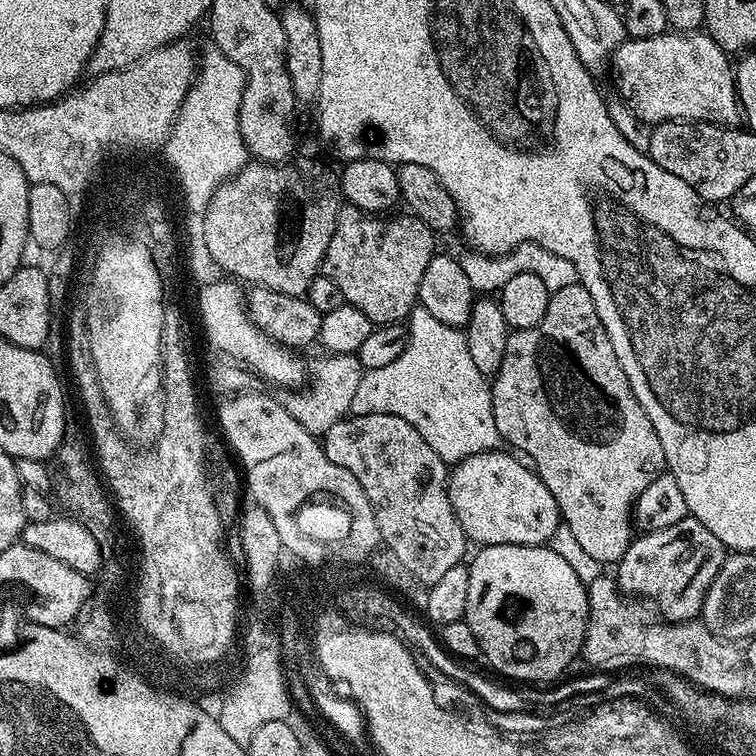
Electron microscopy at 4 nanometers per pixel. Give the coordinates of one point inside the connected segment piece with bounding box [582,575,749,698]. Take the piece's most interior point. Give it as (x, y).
(621, 632)

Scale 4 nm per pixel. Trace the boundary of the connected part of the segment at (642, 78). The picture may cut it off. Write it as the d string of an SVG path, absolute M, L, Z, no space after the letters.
M669 30L661 36L645 40L625 39L610 57L610 69L616 75L619 99L635 112L645 125L655 126L667 120L699 122L701 124L723 124L736 126L741 123L740 99L736 93L736 74L729 53L714 42L707 31L693 30L677 32Z

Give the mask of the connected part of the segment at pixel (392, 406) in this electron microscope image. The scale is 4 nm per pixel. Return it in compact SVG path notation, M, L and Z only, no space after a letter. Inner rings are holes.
M422 307L412 309L406 321L408 341L406 350L394 358L387 366L369 368L365 371L362 382L358 382L358 391L354 393L351 415L362 414L394 414L398 418L406 418L427 444L434 449L449 465L455 466L461 460L474 454L494 452L501 447L502 441L498 434L498 425L494 422L494 406L492 405L492 385L489 377L478 370L474 358L470 358L467 339L460 340L428 340L428 311Z

